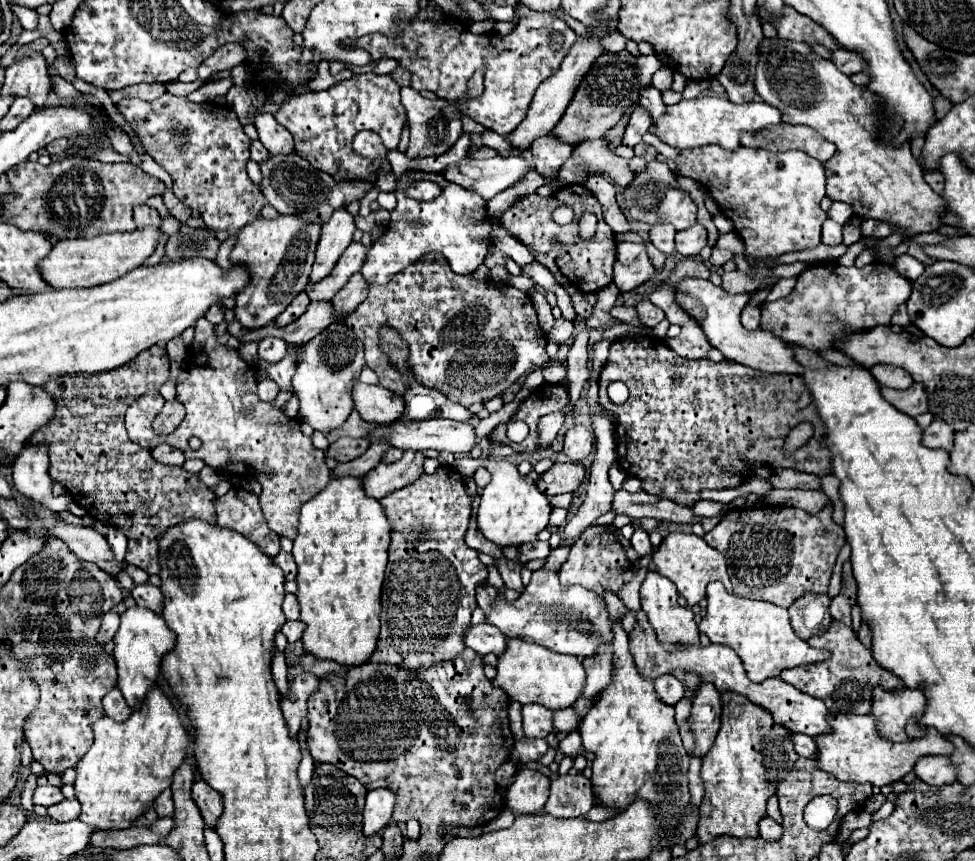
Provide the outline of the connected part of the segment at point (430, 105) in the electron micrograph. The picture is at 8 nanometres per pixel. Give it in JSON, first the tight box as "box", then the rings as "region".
{"box":[402,88,462,160],"region":[[[402,88],[402,106],[406,108],[410,126],[410,144],[404,154],[410,160],[444,154],[462,136],[462,112],[458,100],[442,100],[442,98],[428,100],[420,96],[420,92],[414,88]]]}

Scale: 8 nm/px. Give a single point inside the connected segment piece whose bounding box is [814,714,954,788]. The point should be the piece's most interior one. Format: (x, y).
(855, 750)

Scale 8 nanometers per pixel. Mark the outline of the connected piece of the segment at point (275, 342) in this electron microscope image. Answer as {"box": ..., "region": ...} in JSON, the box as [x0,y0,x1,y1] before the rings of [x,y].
{"box":[258,336,286,362],"region":[[[268,336],[268,338],[260,340],[258,356],[260,356],[262,360],[270,360],[270,362],[282,360],[282,358],[284,358],[284,352],[286,352],[286,342],[284,342],[282,338]]]}

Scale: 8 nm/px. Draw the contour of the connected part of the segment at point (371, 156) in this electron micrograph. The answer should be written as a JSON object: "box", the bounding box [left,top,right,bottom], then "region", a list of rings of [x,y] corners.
{"box":[354,130,390,174],"region":[[[362,130],[354,136],[354,152],[360,154],[362,158],[368,158],[368,160],[380,160],[380,170],[378,174],[386,174],[390,172],[390,162],[388,162],[388,150],[386,146],[382,144],[380,136],[376,136],[376,132],[370,132],[370,130]]]}

